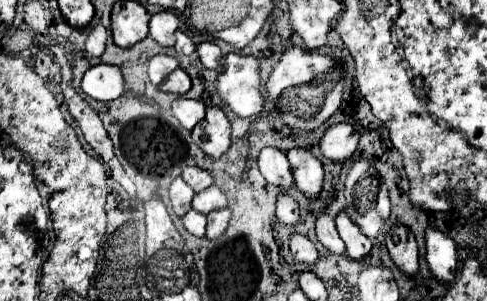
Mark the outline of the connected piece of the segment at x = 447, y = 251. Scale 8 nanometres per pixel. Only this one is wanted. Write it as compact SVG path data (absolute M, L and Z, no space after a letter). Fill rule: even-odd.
M433 226L425 232L427 238L427 264L431 268L431 274L437 282L447 284L455 280L457 272L457 254L455 254L455 242L445 236L443 232L435 230Z

